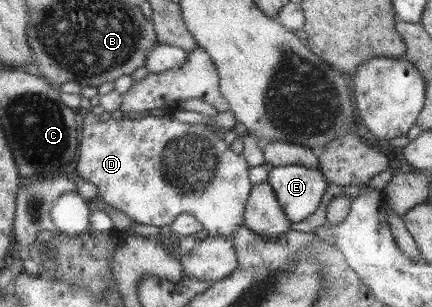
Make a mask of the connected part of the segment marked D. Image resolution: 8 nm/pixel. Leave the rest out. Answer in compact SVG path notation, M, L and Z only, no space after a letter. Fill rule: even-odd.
M96 112L79 115L77 155L73 167L81 179L97 188L97 197L105 205L123 212L135 224L155 227L171 226L179 213L189 213L201 223L209 236L232 240L233 231L243 225L245 202L250 192L249 167L242 153L235 153L219 138L216 130L206 123L181 123L168 116L124 116L100 121Z

